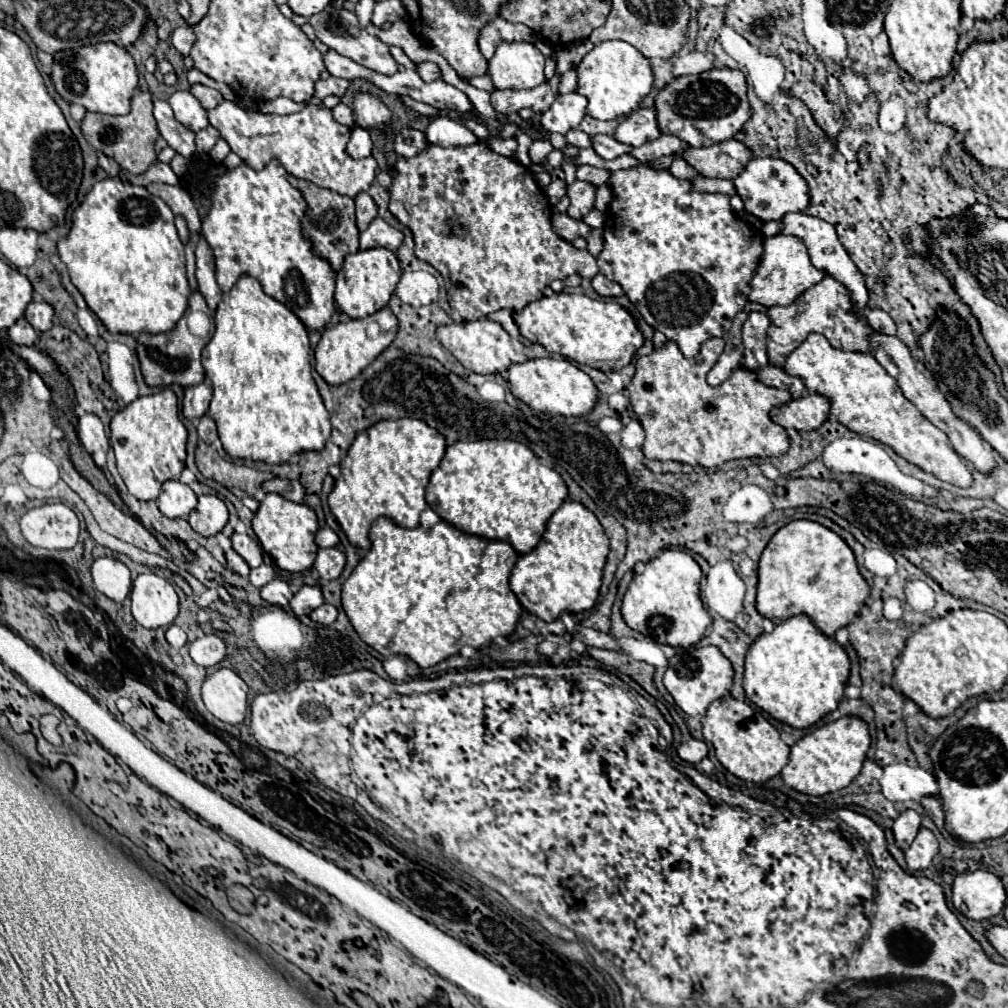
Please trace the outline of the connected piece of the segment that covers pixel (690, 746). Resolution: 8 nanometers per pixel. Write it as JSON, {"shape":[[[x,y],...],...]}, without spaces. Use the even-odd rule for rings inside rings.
{"shape":[[[698,739],[682,741],[676,751],[678,751],[678,757],[680,757],[680,759],[684,759],[684,761],[688,761],[688,763],[692,763],[692,765],[700,763],[700,761],[708,755],[706,743],[704,743],[704,741],[698,741]]]}

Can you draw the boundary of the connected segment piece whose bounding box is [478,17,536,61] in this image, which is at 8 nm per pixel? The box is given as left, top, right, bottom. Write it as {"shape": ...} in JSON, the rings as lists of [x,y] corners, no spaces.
{"shape":[[[498,17],[496,21],[492,21],[490,25],[486,25],[480,31],[480,51],[486,57],[486,61],[490,61],[494,57],[494,51],[500,43],[510,43],[510,41],[526,41],[526,43],[534,43],[536,41],[536,33],[526,27],[526,25],[516,25],[516,23],[508,23],[506,19]]]}

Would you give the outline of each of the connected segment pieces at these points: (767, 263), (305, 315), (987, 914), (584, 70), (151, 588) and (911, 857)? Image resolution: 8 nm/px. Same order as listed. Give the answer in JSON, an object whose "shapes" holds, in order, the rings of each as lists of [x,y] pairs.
{"shapes":[[[[780,233],[776,237],[770,237],[770,239],[764,241],[764,255],[762,255],[758,271],[756,271],[756,275],[750,283],[752,293],[748,295],[748,301],[762,303],[766,307],[790,305],[800,293],[804,293],[812,285],[820,283],[824,277],[826,277],[826,273],[816,269],[810,263],[808,249],[806,249],[802,239],[798,239],[794,235],[782,235]]],[[[278,159],[270,161],[262,171],[250,169],[246,163],[242,163],[236,169],[224,169],[222,165],[212,165],[212,163],[198,163],[190,161],[188,171],[184,173],[182,181],[192,187],[200,179],[206,179],[212,183],[212,209],[208,217],[202,221],[202,231],[212,247],[214,253],[214,263],[216,263],[216,281],[222,291],[230,291],[232,285],[242,277],[250,275],[256,277],[262,285],[262,289],[286,305],[308,329],[324,329],[334,313],[334,273],[330,265],[312,255],[310,241],[302,235],[300,229],[300,219],[306,211],[306,201],[302,201],[302,193],[288,183],[288,173],[280,165]]],[[[966,871],[952,883],[954,907],[974,921],[992,919],[1004,909],[1004,885],[990,871]]],[[[604,41],[596,45],[578,65],[578,93],[588,99],[588,115],[594,119],[618,119],[636,111],[654,85],[650,61],[626,41]]],[[[154,573],[136,577],[130,599],[134,619],[146,629],[168,627],[178,615],[178,595],[174,587]]],[[[920,829],[912,845],[906,849],[906,865],[910,871],[922,871],[938,855],[938,841],[930,829]]]]}

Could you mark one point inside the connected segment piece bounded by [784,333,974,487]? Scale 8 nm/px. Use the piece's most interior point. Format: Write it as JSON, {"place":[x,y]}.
{"place":[864,397]}

